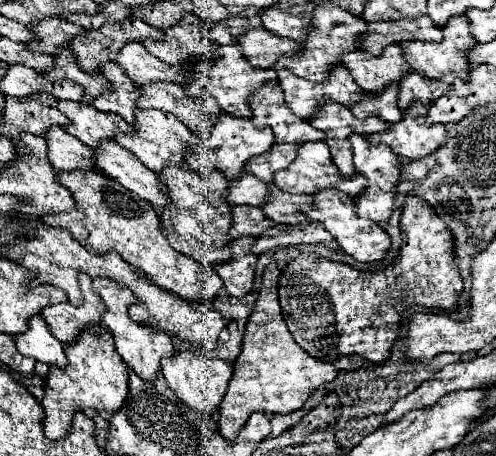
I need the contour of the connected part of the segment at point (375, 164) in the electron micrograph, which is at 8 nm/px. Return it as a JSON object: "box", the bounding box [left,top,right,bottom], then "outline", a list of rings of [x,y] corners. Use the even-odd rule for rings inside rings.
{"box":[350,135,402,223],"outline":[[[352,135],[350,143],[354,147],[354,165],[356,171],[362,173],[368,179],[368,189],[354,201],[358,215],[368,217],[376,223],[386,223],[394,211],[394,199],[396,199],[396,185],[400,179],[400,167],[402,159],[390,151],[386,145],[372,145],[362,135]]]}

